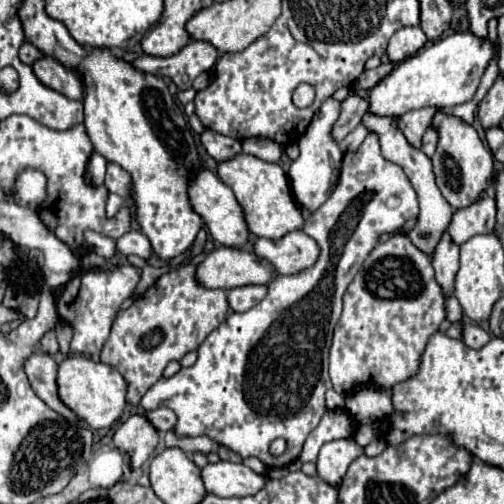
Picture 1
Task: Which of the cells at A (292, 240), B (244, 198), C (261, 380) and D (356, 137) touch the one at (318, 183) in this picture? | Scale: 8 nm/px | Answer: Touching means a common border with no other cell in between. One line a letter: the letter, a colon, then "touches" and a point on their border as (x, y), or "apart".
A: apart
B: touches (291, 192)
C: touches (333, 188)
D: touches (340, 149)

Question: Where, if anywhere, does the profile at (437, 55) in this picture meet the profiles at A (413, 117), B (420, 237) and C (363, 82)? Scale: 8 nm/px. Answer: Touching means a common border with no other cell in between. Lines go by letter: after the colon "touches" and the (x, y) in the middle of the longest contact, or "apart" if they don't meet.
A: touches (418, 108)
B: touches (382, 116)
C: touches (381, 78)

